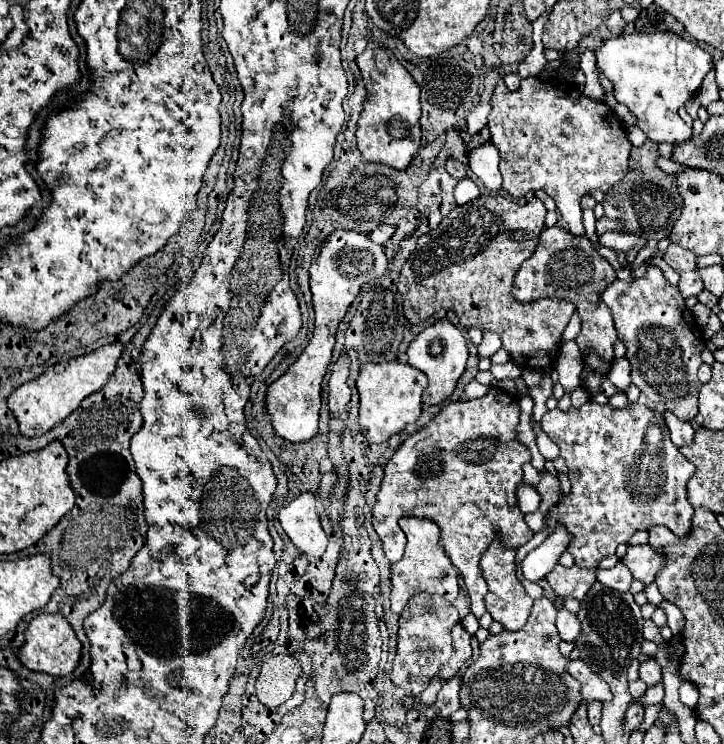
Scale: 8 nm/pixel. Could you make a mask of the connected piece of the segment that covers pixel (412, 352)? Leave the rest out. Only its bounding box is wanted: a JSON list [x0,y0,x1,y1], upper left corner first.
[407,319,469,405]

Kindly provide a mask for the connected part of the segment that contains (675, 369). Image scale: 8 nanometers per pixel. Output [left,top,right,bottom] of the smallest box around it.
[603,265,705,421]

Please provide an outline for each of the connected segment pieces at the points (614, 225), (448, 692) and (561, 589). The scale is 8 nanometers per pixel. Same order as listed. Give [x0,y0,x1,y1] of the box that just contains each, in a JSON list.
[[597,217,623,235],[435,679,459,719],[545,565,595,601]]

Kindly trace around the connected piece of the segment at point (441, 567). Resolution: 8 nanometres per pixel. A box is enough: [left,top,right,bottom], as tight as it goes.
[391,517,459,615]

